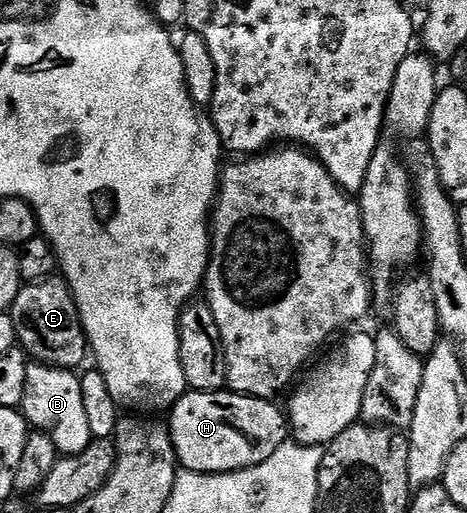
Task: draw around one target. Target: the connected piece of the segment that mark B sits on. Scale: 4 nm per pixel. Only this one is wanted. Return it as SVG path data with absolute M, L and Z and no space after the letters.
M37 361L31 362L20 410L31 428L45 432L52 437L52 441L56 441L59 456L84 453L84 449L88 449L92 442L88 416L84 410L82 381L74 371L66 371L62 367L47 367L45 363Z

